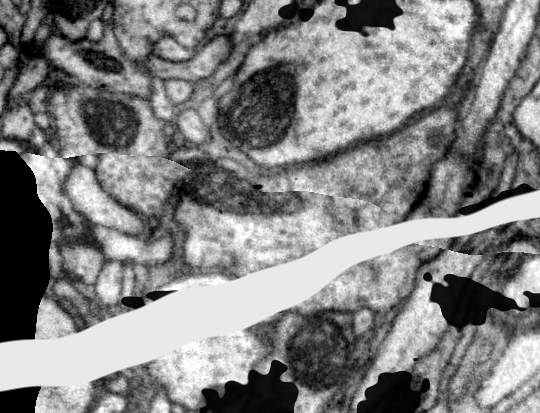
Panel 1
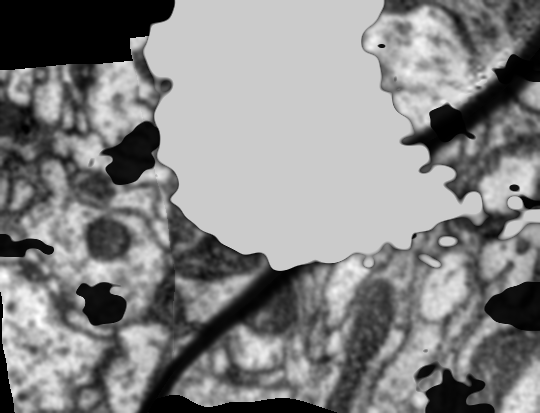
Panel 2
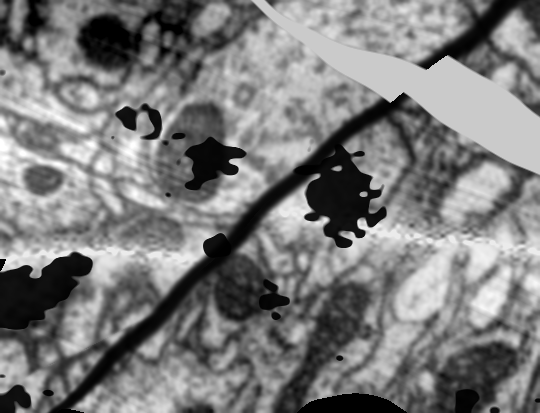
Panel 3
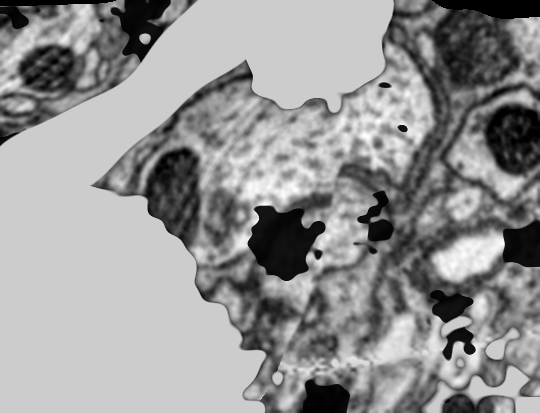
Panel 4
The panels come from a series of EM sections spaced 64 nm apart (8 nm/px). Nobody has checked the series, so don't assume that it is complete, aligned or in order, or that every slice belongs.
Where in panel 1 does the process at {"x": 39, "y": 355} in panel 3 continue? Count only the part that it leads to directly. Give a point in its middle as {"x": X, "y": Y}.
{"x": 108, "y": 287}

